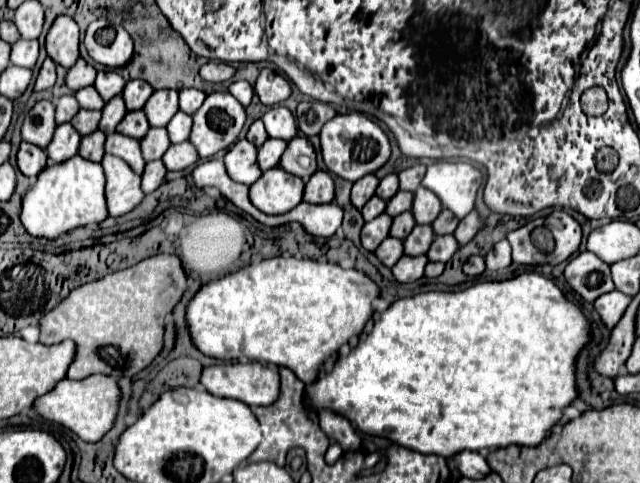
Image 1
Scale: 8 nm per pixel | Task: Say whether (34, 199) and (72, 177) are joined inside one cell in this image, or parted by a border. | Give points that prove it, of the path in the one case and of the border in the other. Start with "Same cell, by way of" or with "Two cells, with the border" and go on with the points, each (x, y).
Same cell, by way of (39, 197)

